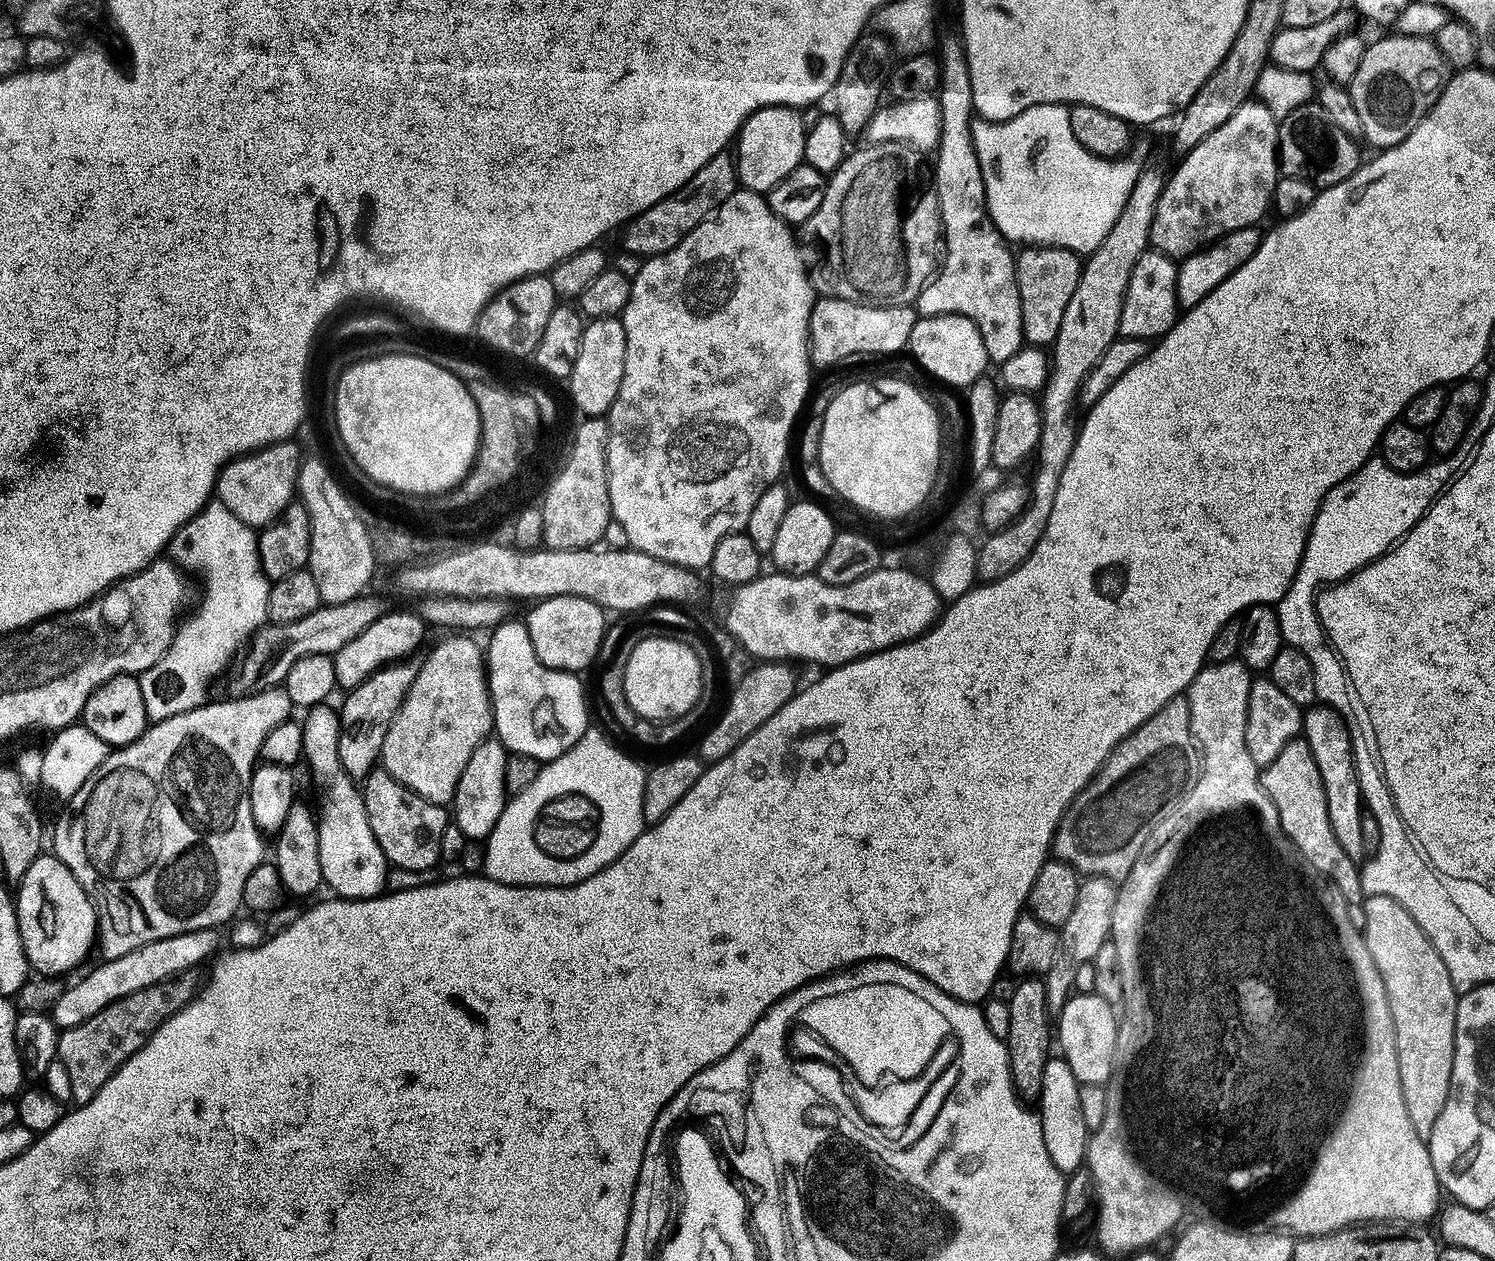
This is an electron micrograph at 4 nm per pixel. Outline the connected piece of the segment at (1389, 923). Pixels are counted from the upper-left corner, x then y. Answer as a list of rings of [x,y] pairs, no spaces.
[[[1387,894],[1369,895],[1363,901],[1364,924],[1362,933],[1368,944],[1374,966],[1382,976],[1389,998],[1390,1014],[1393,1015],[1394,1030],[1397,1036],[1398,1063],[1401,1066],[1402,1091],[1405,1094],[1406,1109],[1410,1114],[1414,1130],[1420,1137],[1431,1137],[1438,1118],[1442,1118],[1442,1110],[1446,1110],[1446,1102],[1452,1093],[1452,1075],[1454,1074],[1454,1054],[1456,1053],[1456,1019],[1460,996],[1454,982],[1450,978],[1450,970],[1446,970],[1446,962],[1434,950],[1430,938],[1418,926],[1414,918],[1394,898]]]

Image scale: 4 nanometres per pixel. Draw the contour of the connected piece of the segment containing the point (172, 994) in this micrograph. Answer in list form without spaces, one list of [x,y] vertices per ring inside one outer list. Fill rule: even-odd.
[[[195,971],[183,972],[164,982],[158,982],[156,986],[150,986],[146,990],[138,990],[138,994],[130,994],[130,998],[122,998],[102,1014],[94,1014],[82,1026],[69,1028],[61,1035],[59,1063],[64,1063],[64,1072],[68,1075],[68,1088],[76,1099],[77,1105],[89,1104],[98,1098],[102,1086],[110,1082],[110,1078],[126,1061],[134,1058],[148,1045],[150,1038],[154,1038],[156,1031],[174,1014],[196,999],[202,988],[202,980],[196,977]]]

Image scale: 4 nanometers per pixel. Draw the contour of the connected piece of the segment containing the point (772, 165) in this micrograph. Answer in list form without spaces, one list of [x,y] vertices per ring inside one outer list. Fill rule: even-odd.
[[[761,108],[744,123],[735,145],[734,163],[741,185],[749,192],[771,194],[804,163],[807,141],[806,120],[797,109]]]

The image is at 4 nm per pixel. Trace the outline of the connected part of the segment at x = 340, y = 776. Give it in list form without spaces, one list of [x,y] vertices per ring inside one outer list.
[[[321,706],[313,708],[307,713],[306,718],[303,717],[304,726],[304,760],[312,766],[312,776],[316,779],[316,788],[320,791],[320,812],[318,808],[318,823],[320,825],[320,849],[322,850],[322,874],[324,875],[324,883],[330,889],[333,888],[335,895],[341,900],[375,900],[377,896],[385,895],[386,889],[389,887],[389,871],[390,865],[386,854],[382,854],[382,846],[378,846],[378,838],[374,838],[374,830],[370,830],[370,818],[366,810],[366,802],[361,785],[353,780],[352,775],[342,766],[342,754],[338,754],[338,746],[340,745],[340,713],[332,706]]]

